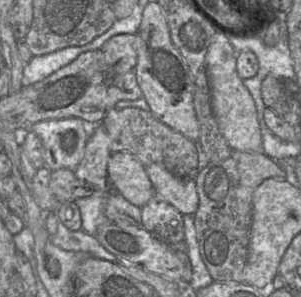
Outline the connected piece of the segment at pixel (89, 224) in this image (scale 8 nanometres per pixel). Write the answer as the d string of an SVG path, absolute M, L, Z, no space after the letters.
M95 193L88 197L75 200L81 214L82 231L89 235L95 235L98 228L109 222L105 215L107 206L113 206L118 212L132 217L140 224L142 219L141 208L129 203L118 193Z

